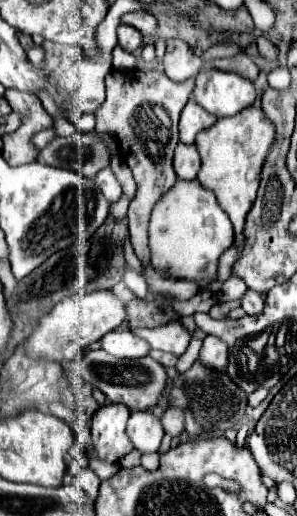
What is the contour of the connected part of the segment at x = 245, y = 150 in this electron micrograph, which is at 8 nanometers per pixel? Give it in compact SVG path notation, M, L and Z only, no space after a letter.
M246 107L242 113L236 113L232 117L218 119L210 129L204 129L196 137L196 147L200 153L200 173L198 181L202 183L204 189L212 191L224 209L224 213L230 217L232 227L234 227L234 243L224 251L220 257L220 267L218 267L218 279L226 281L232 273L232 265L242 255L244 249L244 223L246 215L252 209L252 203L256 199L258 183L260 183L260 171L266 159L266 153L270 145L274 143L274 125L264 117L262 109L258 107Z

